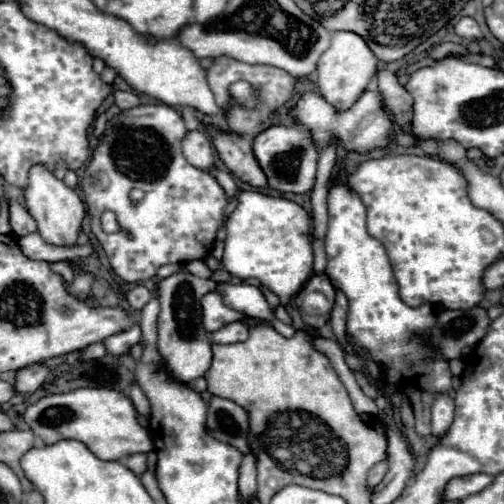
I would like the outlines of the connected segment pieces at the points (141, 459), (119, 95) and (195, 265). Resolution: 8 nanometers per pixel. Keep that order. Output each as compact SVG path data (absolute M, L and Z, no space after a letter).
M138 453L138 455L130 455L128 459L122 461L132 473L136 473L138 477L146 471L146 455L144 453Z
M116 91L114 93L114 103L120 107L120 109L132 109L132 107L138 107L142 105L140 97L136 93L130 93L130 91Z
M192 261L192 263L186 265L186 269L188 269L192 275L200 277L200 279L210 279L210 277L212 277L212 271L206 267L204 261Z

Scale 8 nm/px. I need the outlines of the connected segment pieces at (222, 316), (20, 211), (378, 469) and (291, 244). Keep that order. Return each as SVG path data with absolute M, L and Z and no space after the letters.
M210 291L202 299L202 323L208 333L218 331L220 327L234 323L234 321L246 321L246 315L240 311L234 311L222 301L222 295L218 291Z
M10 201L10 223L12 223L12 231L16 237L36 231L36 221L28 213L28 209L16 201Z
M386 461L384 463L378 463L376 467L372 467L372 471L368 473L368 487L370 489L374 489L382 479L384 479L384 475L386 475L386 469L388 469L388 465L386 465Z
M242 191L238 205L226 223L226 241L222 263L234 277L258 279L274 291L282 305L298 295L312 273L310 215L294 201L270 197L260 191Z

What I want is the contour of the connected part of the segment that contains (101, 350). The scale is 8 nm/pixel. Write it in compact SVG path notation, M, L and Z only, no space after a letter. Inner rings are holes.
M94 343L94 345L90 345L90 347L84 349L82 359L84 359L84 361L90 361L90 359L100 359L100 357L104 357L104 355L106 355L104 343Z

